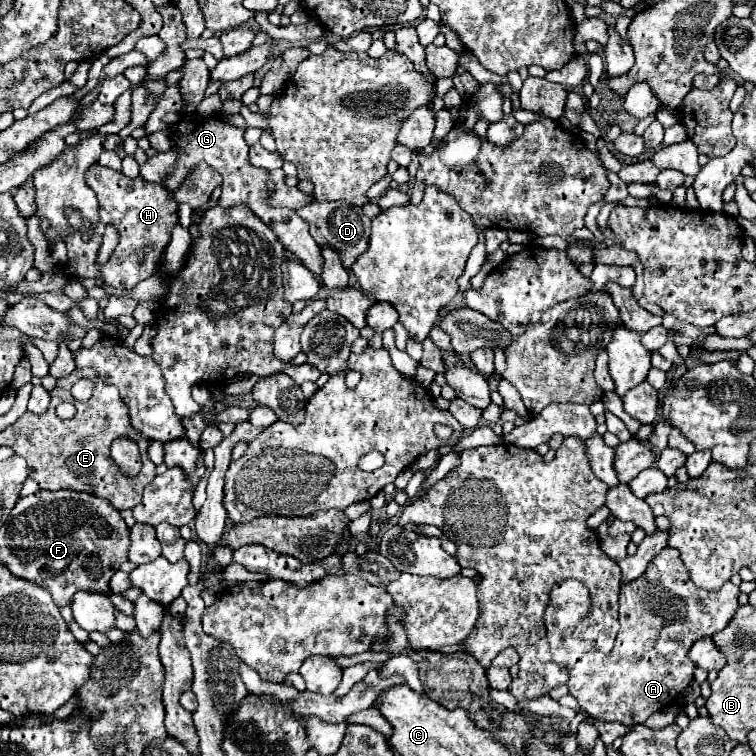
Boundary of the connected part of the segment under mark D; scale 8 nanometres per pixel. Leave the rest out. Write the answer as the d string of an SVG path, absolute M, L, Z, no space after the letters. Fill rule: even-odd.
M310 202L302 208L296 210L296 214L300 214L308 224L310 224L310 232L316 238L318 244L324 244L328 248L334 248L344 264L344 268L350 268L352 262L368 248L368 236L370 236L370 218L362 212L362 208L358 206L346 206L336 202L336 208L332 210L330 202Z

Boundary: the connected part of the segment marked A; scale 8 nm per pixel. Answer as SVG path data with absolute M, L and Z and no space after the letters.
M666 546L638 580L622 586L620 630L616 644L608 654L604 654L602 648L596 648L596 638L582 638L582 620L574 636L560 636L558 630L550 626L560 610L552 608L544 612L550 658L568 668L568 688L580 708L598 720L620 722L632 728L634 724L646 722L650 714L678 704L692 684L696 670L696 664L688 658L688 650L696 640L714 636L720 628L728 626L740 606L738 594L740 588L732 582L712 592L698 588L692 584L690 572L680 560L680 552Z

